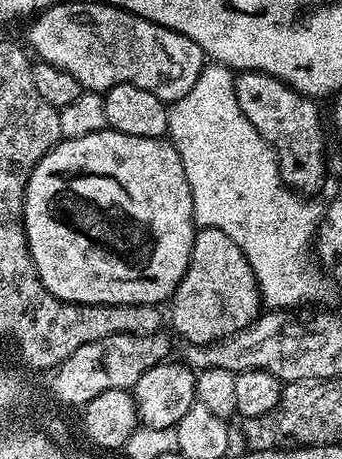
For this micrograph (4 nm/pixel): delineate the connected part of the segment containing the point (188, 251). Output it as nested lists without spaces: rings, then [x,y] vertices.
[[[104,129],[97,133],[89,133],[85,137],[63,139],[56,143],[55,148],[35,166],[35,172],[31,174],[27,191],[23,195],[23,228],[27,234],[27,244],[33,265],[45,289],[53,293],[53,297],[66,303],[84,303],[94,307],[104,307],[118,303],[166,304],[174,295],[179,282],[185,277],[187,266],[191,264],[197,224],[193,209],[193,193],[185,177],[185,165],[174,145],[166,138],[133,137],[120,131]]]

